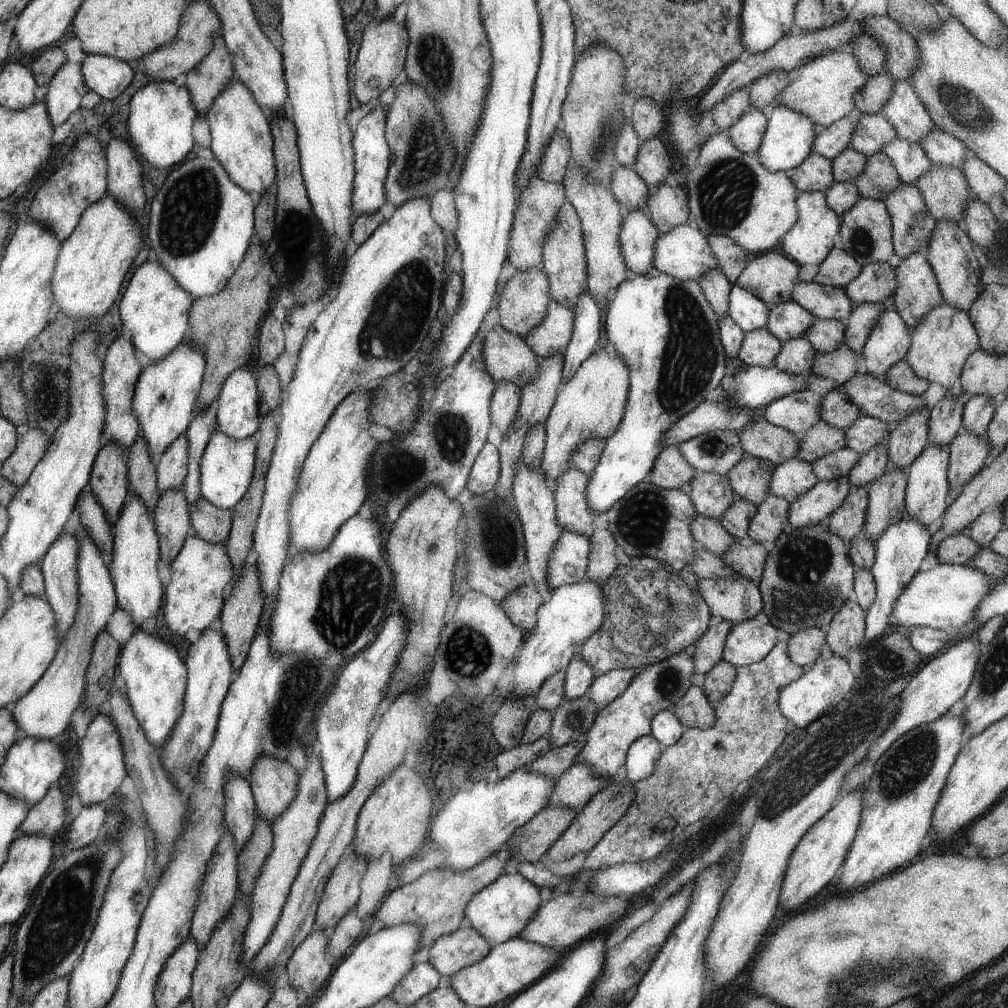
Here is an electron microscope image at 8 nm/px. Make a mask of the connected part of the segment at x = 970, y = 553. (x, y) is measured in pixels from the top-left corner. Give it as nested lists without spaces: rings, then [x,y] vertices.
[[[965,532],[950,534],[936,548],[936,559],[940,564],[968,565],[980,552],[980,544]]]

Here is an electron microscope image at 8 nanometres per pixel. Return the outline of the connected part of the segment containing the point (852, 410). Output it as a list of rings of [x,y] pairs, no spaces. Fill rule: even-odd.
[[[838,389],[822,396],[820,420],[840,430],[850,428],[861,416],[860,408]]]

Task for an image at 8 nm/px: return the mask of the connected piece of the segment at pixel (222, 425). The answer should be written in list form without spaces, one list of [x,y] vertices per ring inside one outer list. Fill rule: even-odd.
[[[248,367],[236,369],[234,373],[228,374],[224,381],[223,390],[213,406],[216,409],[216,422],[218,430],[230,435],[235,439],[252,437],[260,428],[260,388],[256,386],[256,374]]]

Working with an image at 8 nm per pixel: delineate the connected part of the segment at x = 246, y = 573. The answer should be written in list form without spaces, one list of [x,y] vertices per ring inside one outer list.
[[[246,564],[241,575],[234,579],[232,589],[228,592],[226,604],[224,604],[220,616],[223,622],[221,633],[226,636],[227,646],[230,648],[231,665],[235,672],[238,672],[244,661],[247,660],[247,654],[250,652],[252,641],[262,618],[263,602],[263,591],[261,590],[257,567],[249,567]]]

